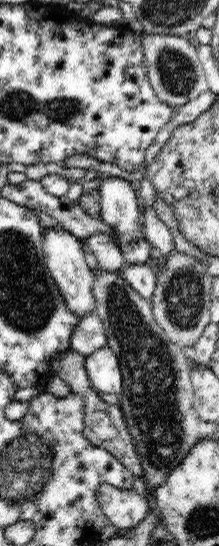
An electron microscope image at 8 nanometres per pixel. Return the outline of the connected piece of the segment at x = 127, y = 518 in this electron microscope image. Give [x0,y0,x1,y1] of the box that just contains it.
[99,484,149,530]

